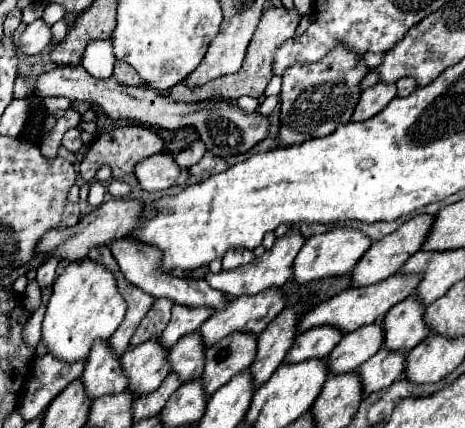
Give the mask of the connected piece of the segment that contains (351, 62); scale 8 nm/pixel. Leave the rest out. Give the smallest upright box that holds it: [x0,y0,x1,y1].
[277,49,367,147]

